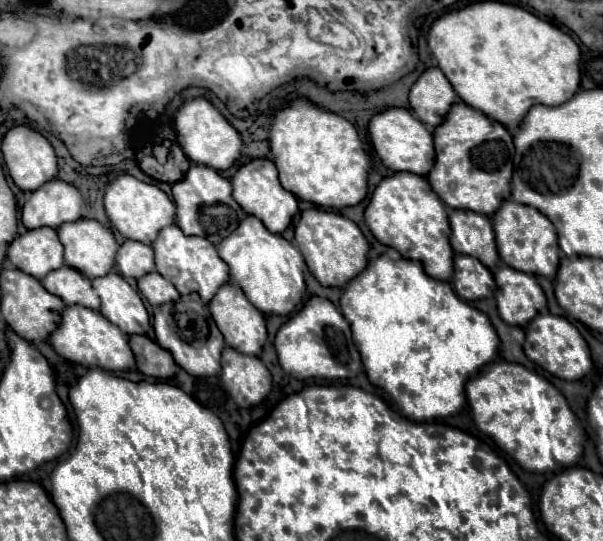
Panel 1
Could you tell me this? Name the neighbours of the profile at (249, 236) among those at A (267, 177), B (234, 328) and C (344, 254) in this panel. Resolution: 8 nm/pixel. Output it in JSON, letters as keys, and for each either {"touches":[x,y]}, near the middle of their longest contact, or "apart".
{"A":{"touches":[263,223]},"B":{"touches":[247,297]},"C":{"touches":[300,252]}}

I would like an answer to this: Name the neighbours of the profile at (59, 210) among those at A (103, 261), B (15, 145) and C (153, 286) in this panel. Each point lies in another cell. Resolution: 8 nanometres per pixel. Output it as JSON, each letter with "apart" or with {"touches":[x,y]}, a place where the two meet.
{"A":{"touches":[68,222]},"B":{"touches":[41,185]},"C":"apart"}

